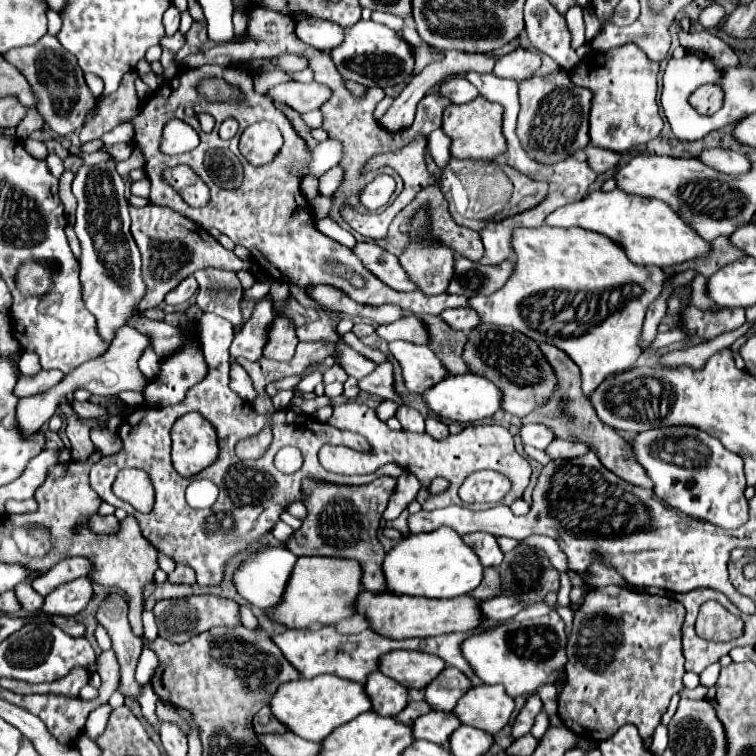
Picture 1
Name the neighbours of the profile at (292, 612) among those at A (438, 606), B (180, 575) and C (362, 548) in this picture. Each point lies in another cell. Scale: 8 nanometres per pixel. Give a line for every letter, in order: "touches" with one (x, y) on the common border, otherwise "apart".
A: touches (356, 601)
B: apart
C: touches (341, 557)

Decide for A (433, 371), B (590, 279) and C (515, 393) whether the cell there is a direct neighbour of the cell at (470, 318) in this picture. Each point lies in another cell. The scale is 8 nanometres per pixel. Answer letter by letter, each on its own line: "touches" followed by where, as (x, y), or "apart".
A: apart
B: touches (476, 312)
C: touches (474, 329)

